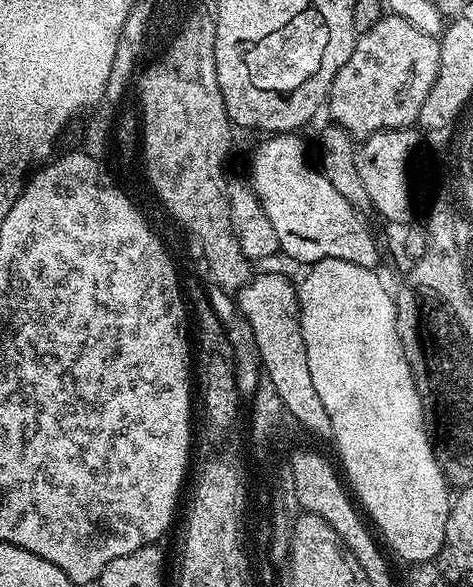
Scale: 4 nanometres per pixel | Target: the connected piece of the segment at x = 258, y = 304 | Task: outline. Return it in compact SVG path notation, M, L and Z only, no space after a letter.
M256 272L251 280L238 290L239 309L251 328L255 349L263 360L262 372L273 381L281 397L286 416L304 425L311 433L330 434L331 420L325 411L325 403L313 387L313 375L309 375L309 359L305 351L303 333L299 329L299 290L296 282L283 273Z

